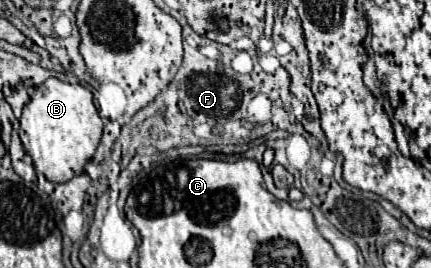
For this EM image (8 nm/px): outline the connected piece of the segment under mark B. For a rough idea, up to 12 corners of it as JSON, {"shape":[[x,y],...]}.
{"shape":[[35,88],[19,138],[51,182],[81,174],[103,122],[91,90]]}

